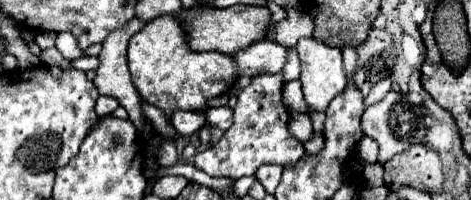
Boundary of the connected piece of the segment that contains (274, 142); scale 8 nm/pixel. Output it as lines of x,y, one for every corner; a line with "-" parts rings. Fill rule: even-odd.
258,74
252,82
240,90
234,108
234,124
224,132
218,144
194,156
194,166
208,176
224,176
238,180
242,176
256,174
262,164
288,166
304,156
304,146
288,132
290,112
282,104
282,74

